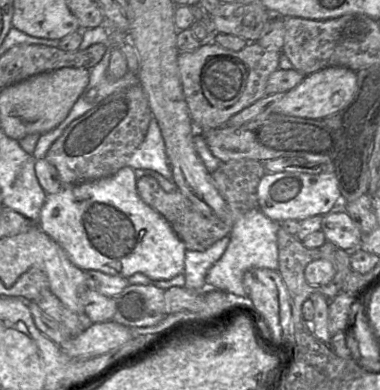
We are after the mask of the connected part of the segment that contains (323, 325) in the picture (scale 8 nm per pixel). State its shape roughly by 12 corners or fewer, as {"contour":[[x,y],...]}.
{"contour":[[319,293],[303,303],[308,331],[330,346],[328,300]]}

